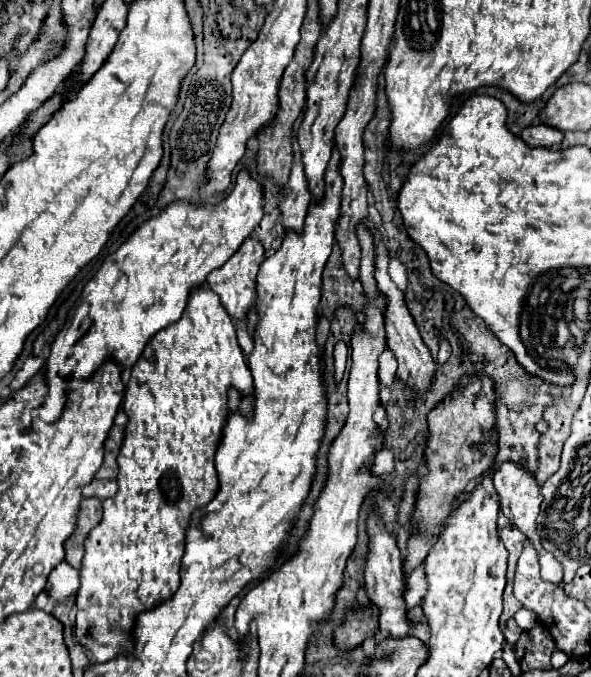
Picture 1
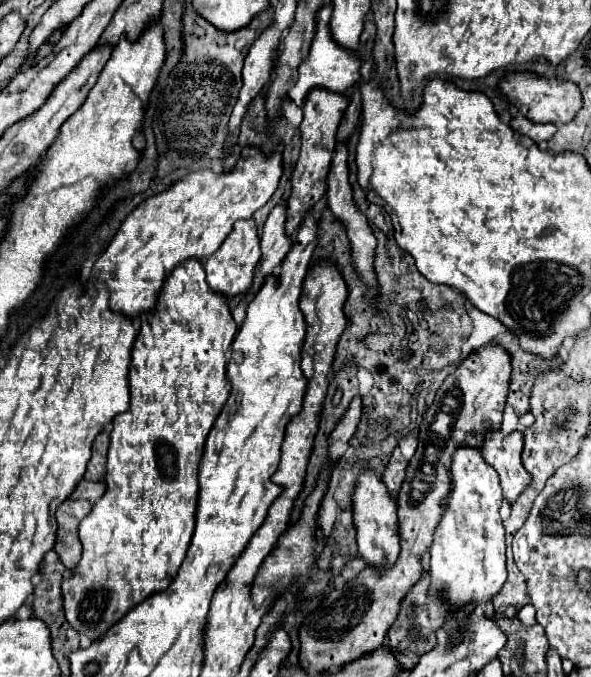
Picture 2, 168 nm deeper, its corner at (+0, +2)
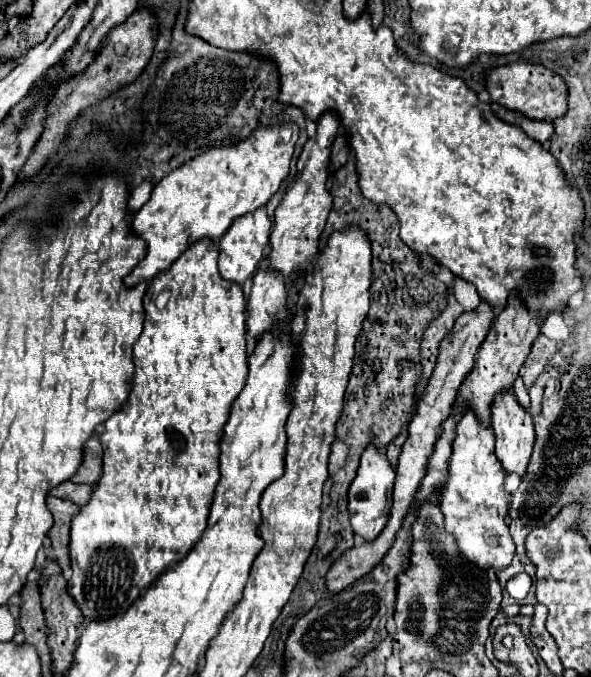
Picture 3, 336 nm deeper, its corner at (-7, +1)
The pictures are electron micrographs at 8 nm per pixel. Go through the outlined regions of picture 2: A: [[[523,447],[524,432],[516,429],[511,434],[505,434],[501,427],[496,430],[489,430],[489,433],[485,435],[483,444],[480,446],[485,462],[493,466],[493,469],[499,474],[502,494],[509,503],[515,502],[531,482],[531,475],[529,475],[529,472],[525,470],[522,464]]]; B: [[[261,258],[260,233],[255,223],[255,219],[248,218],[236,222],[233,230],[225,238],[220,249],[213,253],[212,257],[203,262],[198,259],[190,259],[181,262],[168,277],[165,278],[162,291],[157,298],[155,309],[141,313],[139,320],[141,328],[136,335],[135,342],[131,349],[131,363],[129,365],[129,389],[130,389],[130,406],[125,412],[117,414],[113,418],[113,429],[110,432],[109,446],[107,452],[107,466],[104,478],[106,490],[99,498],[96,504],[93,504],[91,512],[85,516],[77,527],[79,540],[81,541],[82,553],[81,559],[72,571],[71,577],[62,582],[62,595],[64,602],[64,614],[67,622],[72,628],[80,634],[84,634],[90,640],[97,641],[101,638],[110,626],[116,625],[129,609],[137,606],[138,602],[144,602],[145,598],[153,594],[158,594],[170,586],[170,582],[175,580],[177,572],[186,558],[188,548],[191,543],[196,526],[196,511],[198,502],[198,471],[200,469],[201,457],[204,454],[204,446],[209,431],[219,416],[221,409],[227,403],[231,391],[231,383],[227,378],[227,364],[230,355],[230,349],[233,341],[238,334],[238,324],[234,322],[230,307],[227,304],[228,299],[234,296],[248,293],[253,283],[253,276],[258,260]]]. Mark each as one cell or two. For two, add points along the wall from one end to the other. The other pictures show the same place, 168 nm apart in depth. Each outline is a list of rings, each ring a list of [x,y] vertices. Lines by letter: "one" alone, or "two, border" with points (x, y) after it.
A: one
B: two, border (203, 262), (202, 265), (207, 282), (227, 299)

